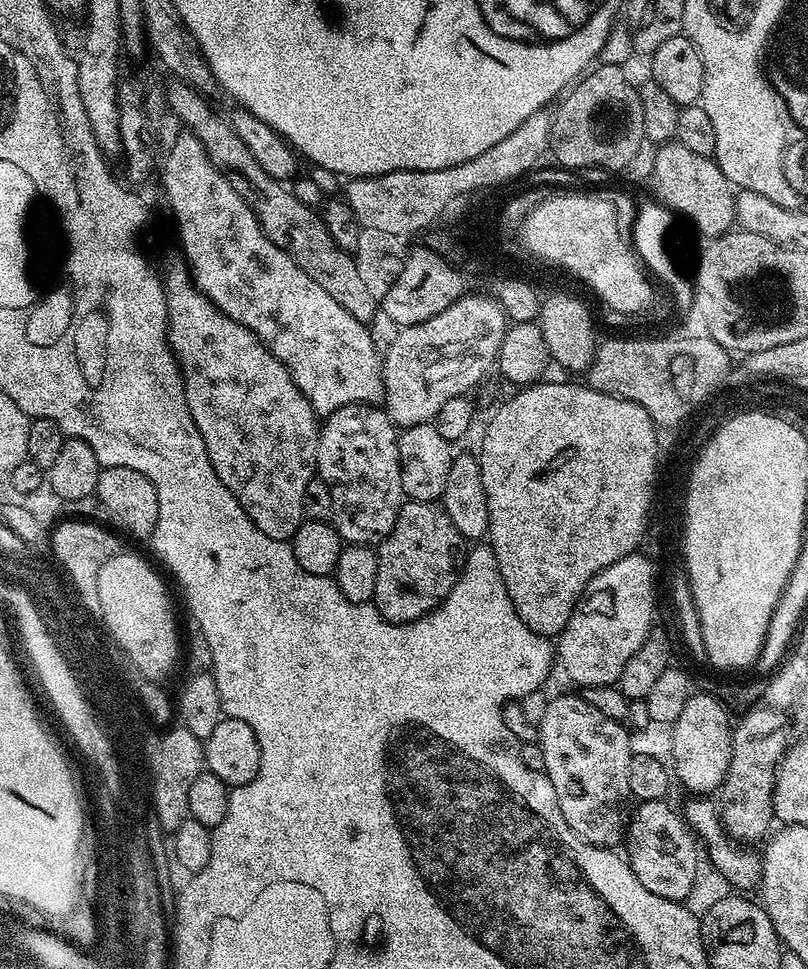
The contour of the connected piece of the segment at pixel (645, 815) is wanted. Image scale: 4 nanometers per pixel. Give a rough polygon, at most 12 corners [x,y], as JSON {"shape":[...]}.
{"shape":[[667,799],[635,805],[626,859],[658,898],[684,902],[698,840]]}

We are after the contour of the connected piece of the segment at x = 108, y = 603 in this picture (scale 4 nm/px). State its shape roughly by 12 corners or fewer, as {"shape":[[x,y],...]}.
{"shape":[[121,550],[98,570],[105,626],[146,678],[182,652],[163,578]]}

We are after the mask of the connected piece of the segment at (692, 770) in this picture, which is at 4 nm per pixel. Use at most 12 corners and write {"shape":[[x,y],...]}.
{"shape":[[688,700],[670,726],[675,779],[712,794],[732,757],[730,712]]}

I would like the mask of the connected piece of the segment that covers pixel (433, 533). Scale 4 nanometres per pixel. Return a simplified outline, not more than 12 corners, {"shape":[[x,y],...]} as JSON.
{"shape":[[408,500],[376,548],[371,603],[392,624],[433,612],[466,541],[450,514]]}

